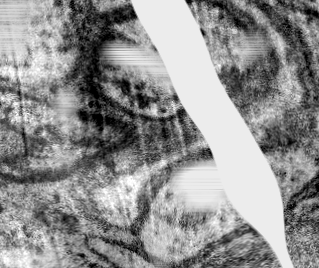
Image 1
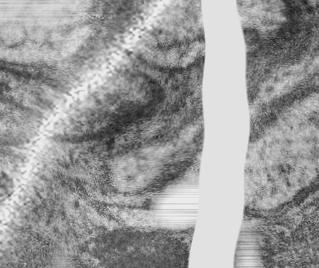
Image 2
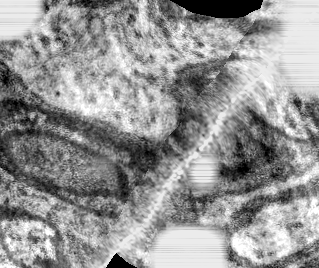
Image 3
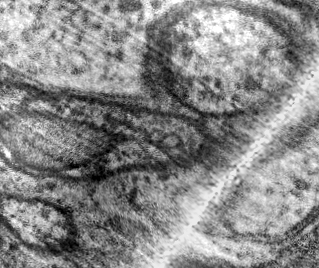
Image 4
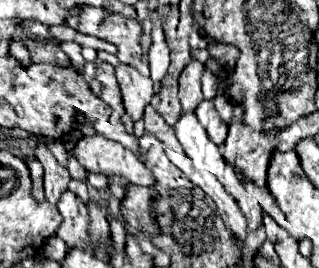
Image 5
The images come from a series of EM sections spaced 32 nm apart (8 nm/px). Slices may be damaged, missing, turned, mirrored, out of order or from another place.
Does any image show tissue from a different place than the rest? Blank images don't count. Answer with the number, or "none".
5

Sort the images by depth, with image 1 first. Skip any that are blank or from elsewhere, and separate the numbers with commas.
1, 2, 4, 3

